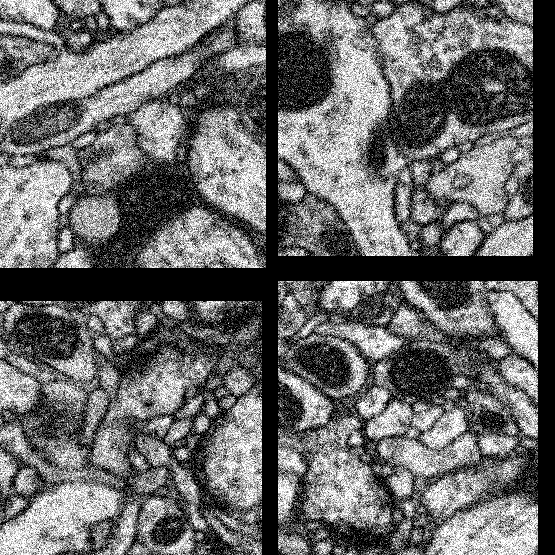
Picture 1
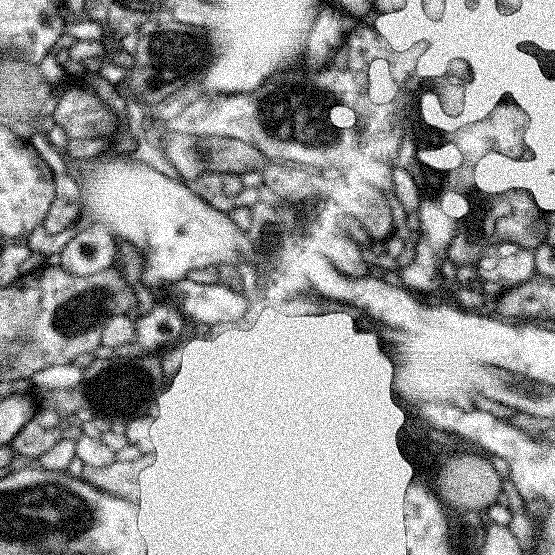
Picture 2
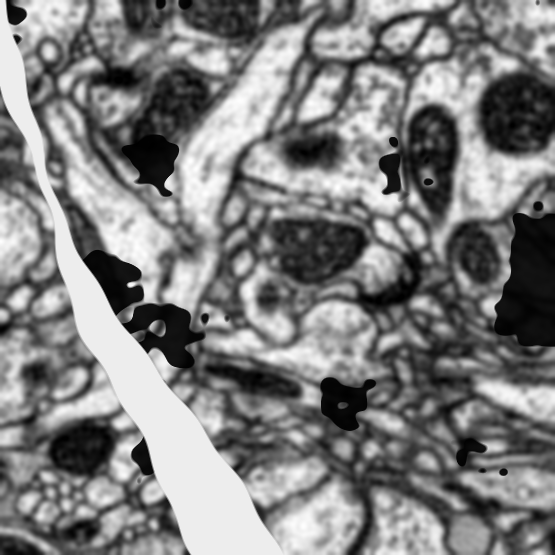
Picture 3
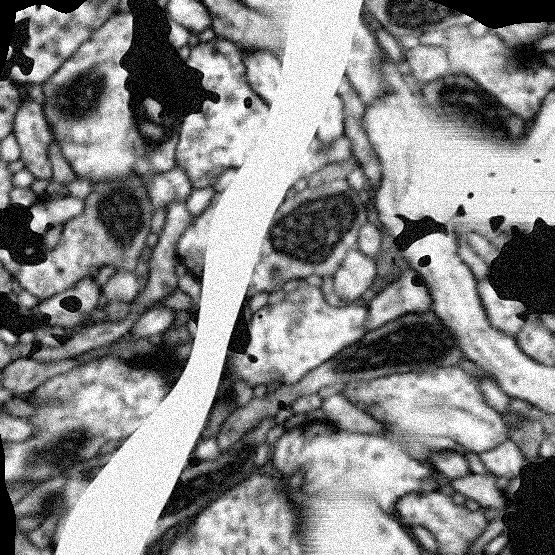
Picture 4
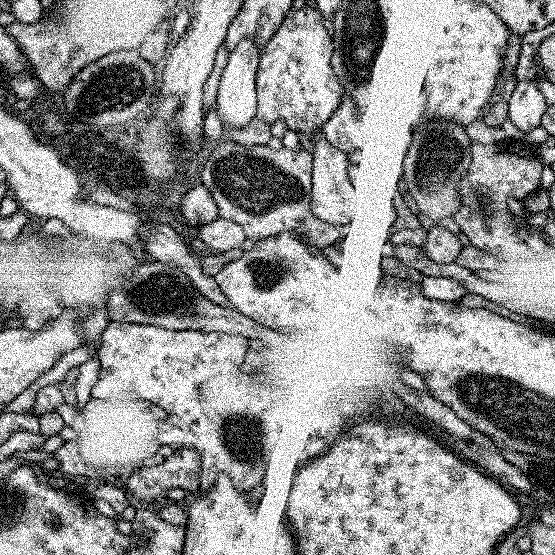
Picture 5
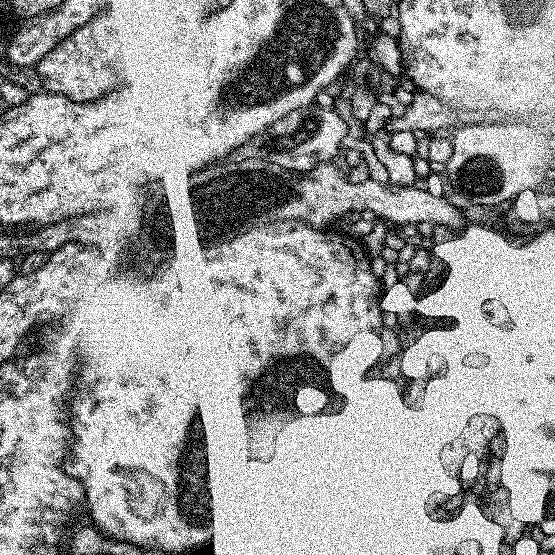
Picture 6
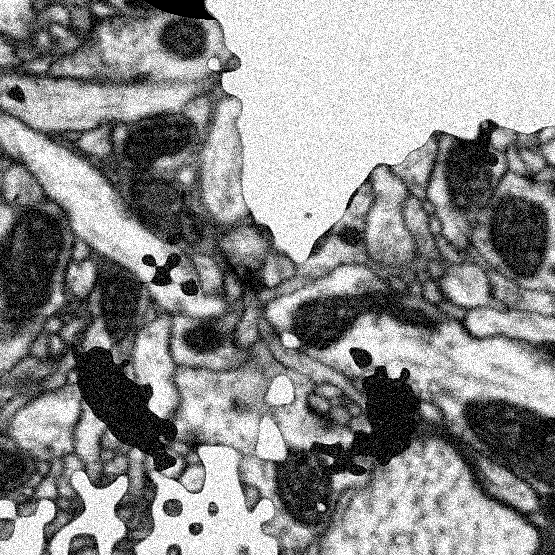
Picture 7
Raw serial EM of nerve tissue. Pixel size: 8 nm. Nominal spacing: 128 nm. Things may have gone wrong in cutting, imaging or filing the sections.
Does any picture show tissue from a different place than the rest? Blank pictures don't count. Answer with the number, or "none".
6

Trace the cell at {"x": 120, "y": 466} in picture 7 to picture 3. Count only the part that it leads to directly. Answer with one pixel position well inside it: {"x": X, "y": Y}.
{"x": 27, "y": 503}

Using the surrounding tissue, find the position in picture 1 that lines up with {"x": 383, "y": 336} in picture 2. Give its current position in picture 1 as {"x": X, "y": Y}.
{"x": 169, "y": 64}

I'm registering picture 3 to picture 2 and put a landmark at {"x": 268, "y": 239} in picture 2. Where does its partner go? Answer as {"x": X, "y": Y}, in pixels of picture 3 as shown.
{"x": 269, "y": 279}

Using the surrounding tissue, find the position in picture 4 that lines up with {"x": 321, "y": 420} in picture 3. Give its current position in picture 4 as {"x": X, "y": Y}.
{"x": 313, "y": 407}

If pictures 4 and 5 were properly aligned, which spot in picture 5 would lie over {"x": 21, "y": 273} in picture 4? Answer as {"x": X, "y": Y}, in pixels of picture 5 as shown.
{"x": 549, "y": 219}

